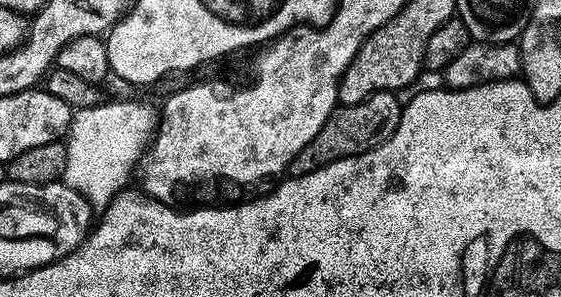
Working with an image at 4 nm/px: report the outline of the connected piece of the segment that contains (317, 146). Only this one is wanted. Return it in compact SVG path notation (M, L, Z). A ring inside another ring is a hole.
M377 91L356 105L339 105L324 121L324 129L300 149L300 153L290 162L288 168L291 176L303 175L309 171L320 169L326 163L331 163L344 157L352 157L364 153L368 149L376 149L384 141L396 133L396 125L400 125L403 104L398 103L399 96L392 91Z

